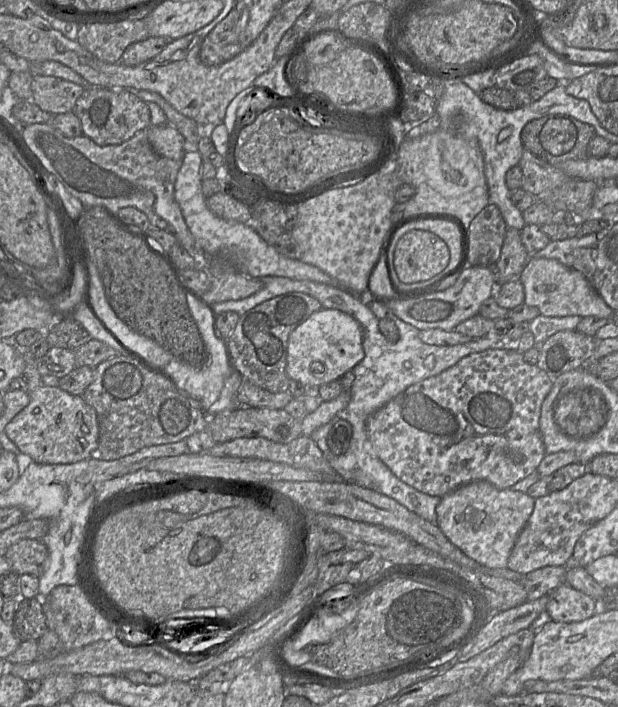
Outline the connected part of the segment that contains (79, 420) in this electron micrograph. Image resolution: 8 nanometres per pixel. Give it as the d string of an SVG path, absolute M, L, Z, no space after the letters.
M29 348L22 349L22 352L25 360L22 377L30 402L7 424L5 434L21 453L38 464L72 464L89 458L98 446L99 427L95 410L82 396L44 385L37 359L29 353Z

